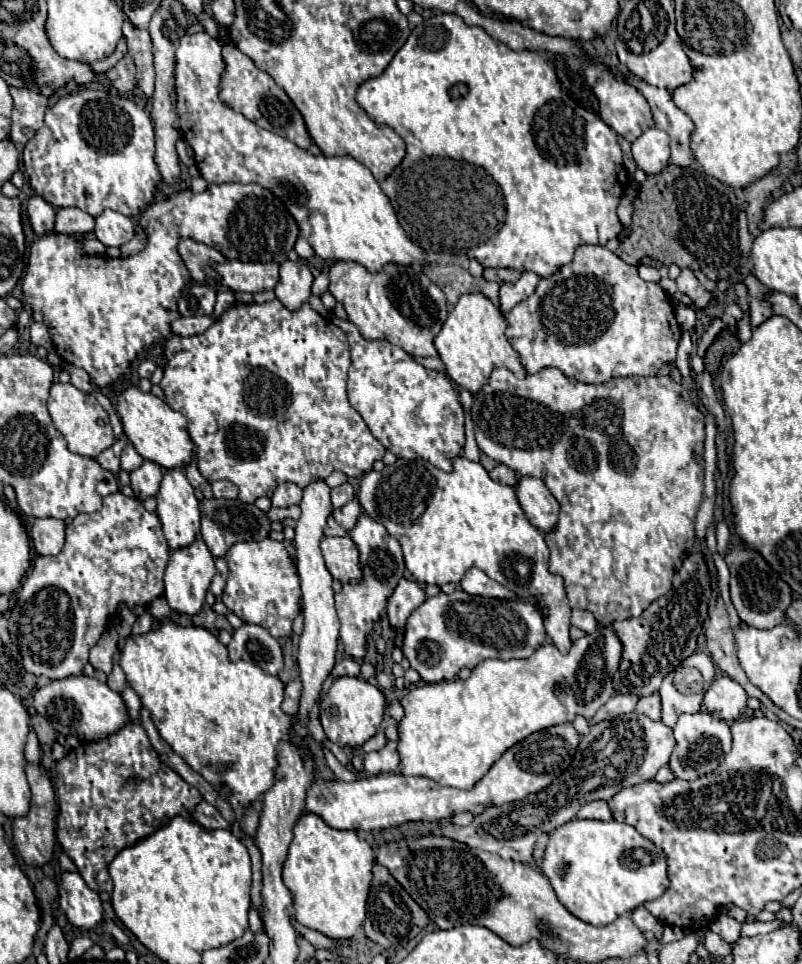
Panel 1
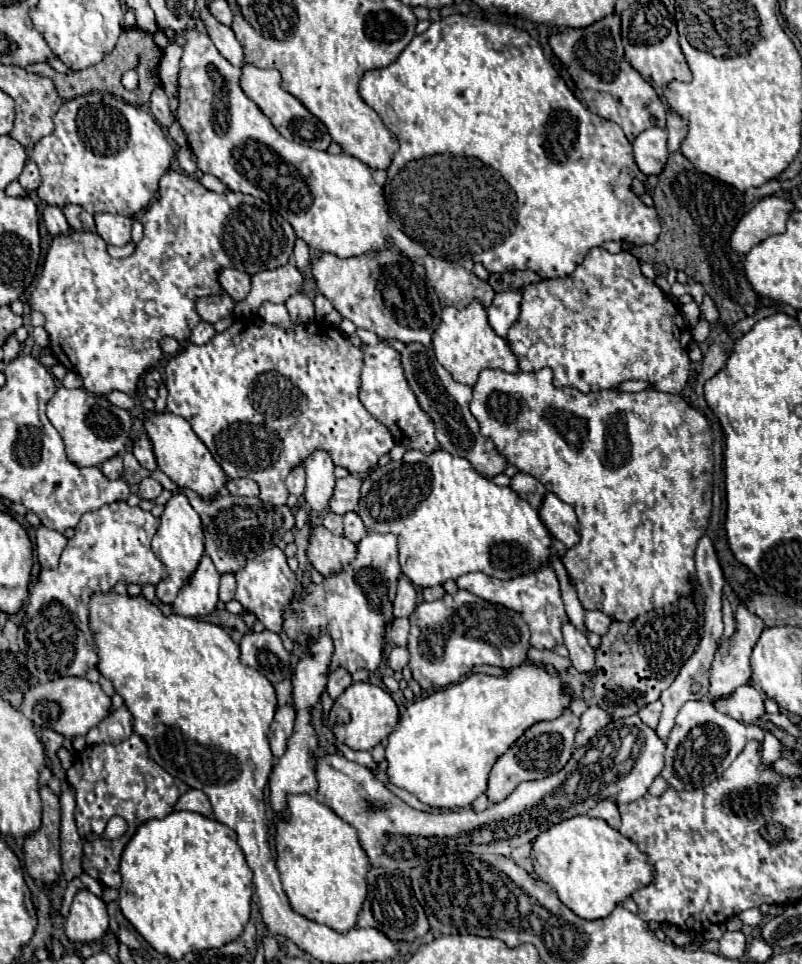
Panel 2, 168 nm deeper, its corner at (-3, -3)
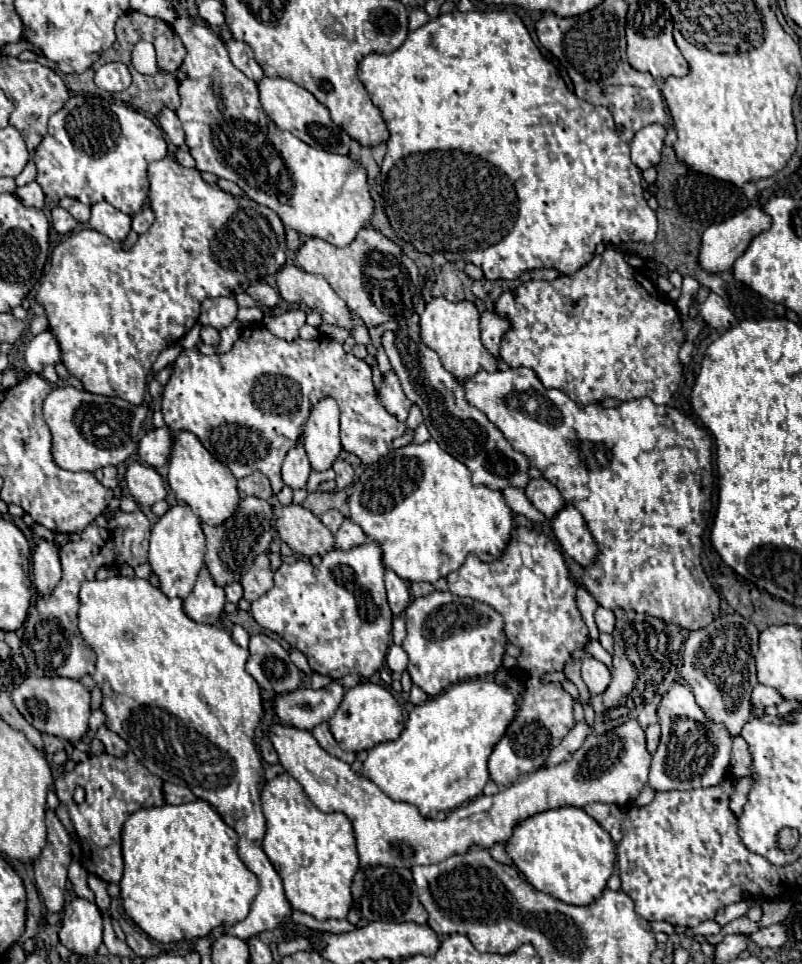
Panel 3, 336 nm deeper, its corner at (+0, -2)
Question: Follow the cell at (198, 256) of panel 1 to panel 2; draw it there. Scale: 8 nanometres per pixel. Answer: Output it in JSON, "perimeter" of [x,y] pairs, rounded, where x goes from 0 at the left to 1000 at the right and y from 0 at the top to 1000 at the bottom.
{"perimeter":[[[277,280],[274,295],[277,295],[279,303],[284,303],[294,313],[304,311],[314,299],[312,286],[307,282],[297,282],[297,280]]]}

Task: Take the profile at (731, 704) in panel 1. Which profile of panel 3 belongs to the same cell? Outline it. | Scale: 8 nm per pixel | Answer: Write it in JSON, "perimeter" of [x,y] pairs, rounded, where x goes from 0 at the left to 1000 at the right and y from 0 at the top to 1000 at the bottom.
{"perimeter":[[[944,711],[941,715],[939,715],[939,719],[936,719],[936,731],[939,731],[939,735],[954,735],[954,733],[959,733],[959,731],[969,731],[969,729],[974,729],[976,725],[974,725],[974,721],[969,719],[969,715],[964,715],[964,713],[956,713],[956,711]]]}

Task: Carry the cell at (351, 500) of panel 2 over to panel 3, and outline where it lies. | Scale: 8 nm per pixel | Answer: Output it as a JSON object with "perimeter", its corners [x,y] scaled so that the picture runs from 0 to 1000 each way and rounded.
{"perimeter":[[[420,476],[420,478],[415,480],[415,487],[418,487],[418,491],[420,491],[420,497],[418,497],[420,505],[418,505],[418,507],[433,507],[433,505],[440,501],[440,484],[438,484],[433,478]]]}

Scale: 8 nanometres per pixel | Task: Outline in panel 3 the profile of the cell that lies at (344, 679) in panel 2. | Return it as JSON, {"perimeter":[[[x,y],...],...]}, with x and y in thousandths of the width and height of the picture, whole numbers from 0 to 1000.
{"perimeter":[[[413,706],[408,713],[393,715],[370,715],[365,719],[353,719],[340,723],[343,740],[363,750],[370,756],[388,758],[393,752],[410,748],[428,725],[428,711]]]}

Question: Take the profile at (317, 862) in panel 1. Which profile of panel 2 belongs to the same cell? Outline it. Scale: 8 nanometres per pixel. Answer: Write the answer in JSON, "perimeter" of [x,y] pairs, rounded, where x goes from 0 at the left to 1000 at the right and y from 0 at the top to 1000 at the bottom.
{"perimeter":[[[359,824],[354,844],[357,846],[344,853],[344,900],[362,940],[372,948],[379,948],[379,952],[414,961],[414,965],[436,965],[444,961],[456,927],[456,907],[461,902],[459,888],[446,873],[444,861],[387,824]]]}

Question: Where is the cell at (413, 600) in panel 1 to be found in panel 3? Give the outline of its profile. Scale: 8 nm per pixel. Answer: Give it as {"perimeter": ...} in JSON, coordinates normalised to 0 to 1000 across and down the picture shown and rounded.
{"perimeter":[[[483,590],[480,592],[480,611],[483,611],[485,630],[488,630],[490,638],[498,640],[507,632],[507,628],[512,623],[510,609],[507,609],[507,605],[500,599],[495,599],[495,594],[490,594],[488,590]]]}

